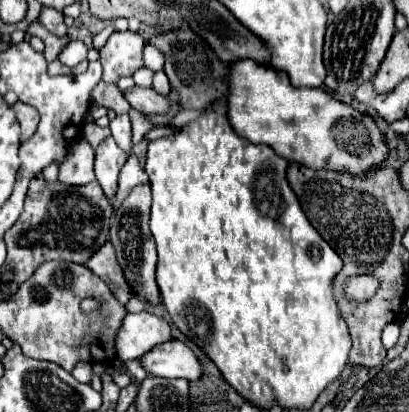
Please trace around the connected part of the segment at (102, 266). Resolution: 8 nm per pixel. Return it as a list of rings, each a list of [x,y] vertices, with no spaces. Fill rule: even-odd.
[[[107,242],[103,246],[103,250],[99,250],[99,254],[95,254],[95,258],[91,258],[87,264],[85,264],[91,272],[95,272],[99,278],[103,278],[103,282],[107,282],[109,290],[113,292],[113,296],[125,304],[133,294],[129,292],[129,286],[127,282],[123,280],[123,274],[121,274],[121,268],[119,268],[119,262],[115,258],[115,250],[113,246]]]

